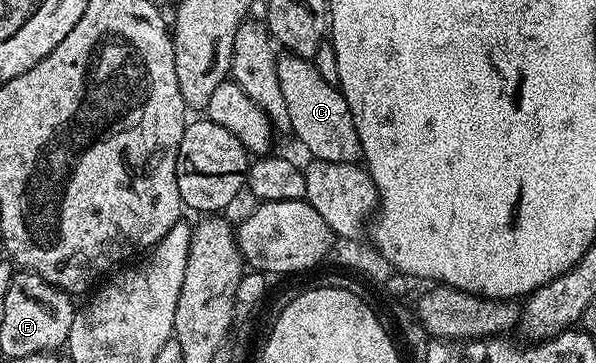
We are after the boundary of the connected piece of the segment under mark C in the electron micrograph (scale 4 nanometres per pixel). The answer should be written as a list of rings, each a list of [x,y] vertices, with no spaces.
[[[282,52],[278,56],[277,74],[279,87],[283,90],[283,103],[287,103],[288,128],[293,128],[302,147],[310,153],[308,156],[318,161],[348,165],[360,162],[361,144],[355,131],[355,119],[340,88],[327,83],[310,58],[297,57],[294,53]]]

